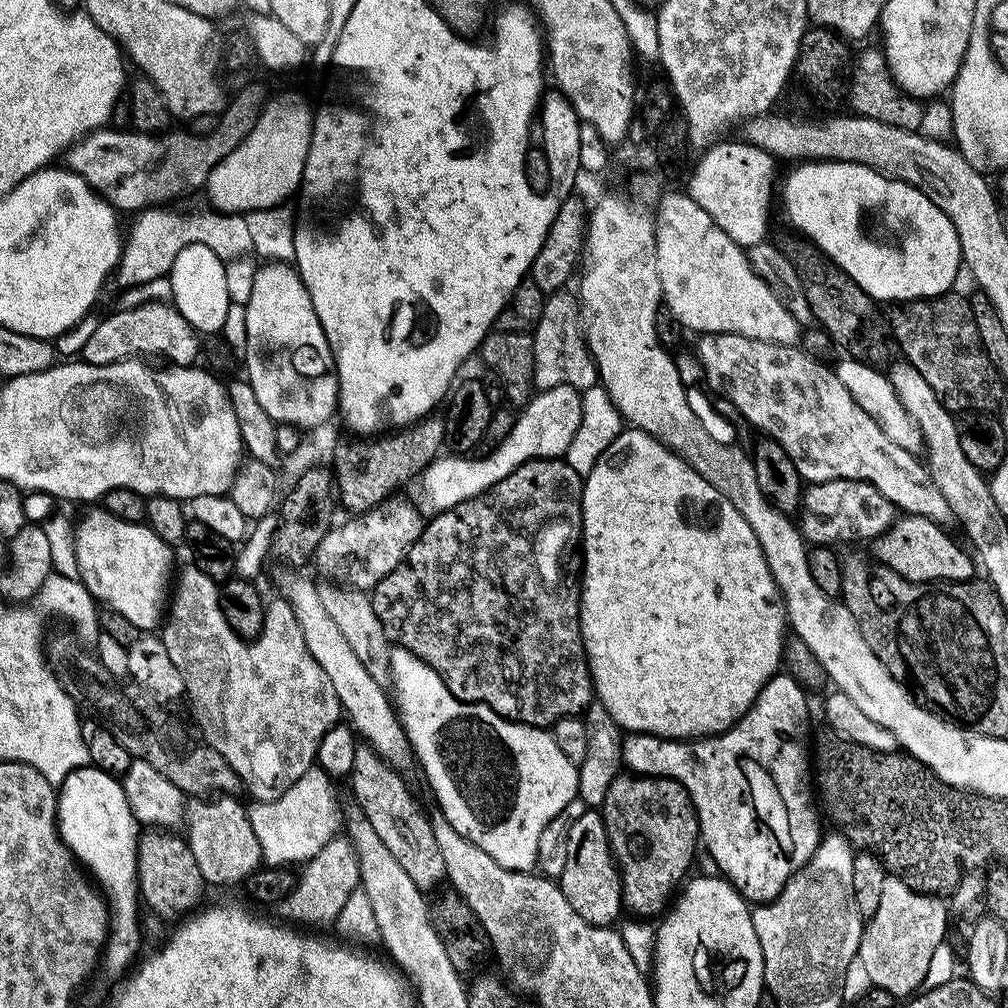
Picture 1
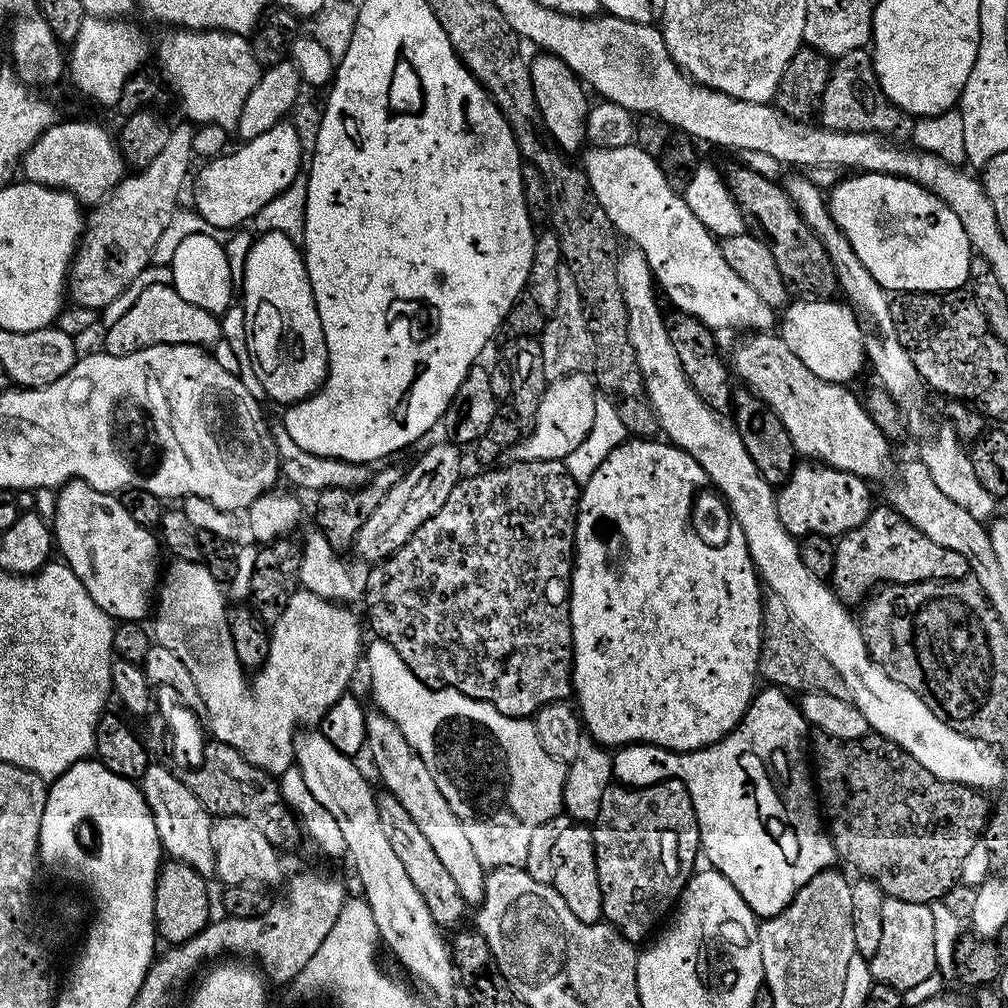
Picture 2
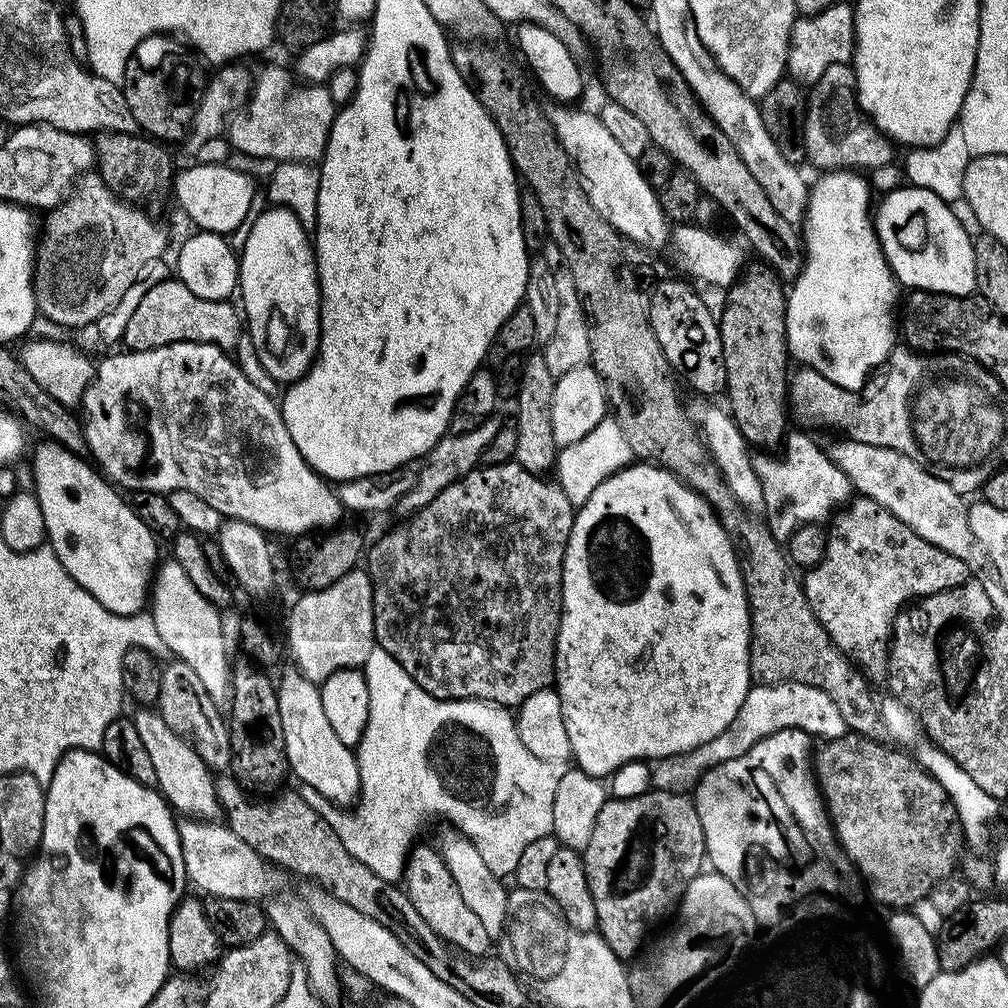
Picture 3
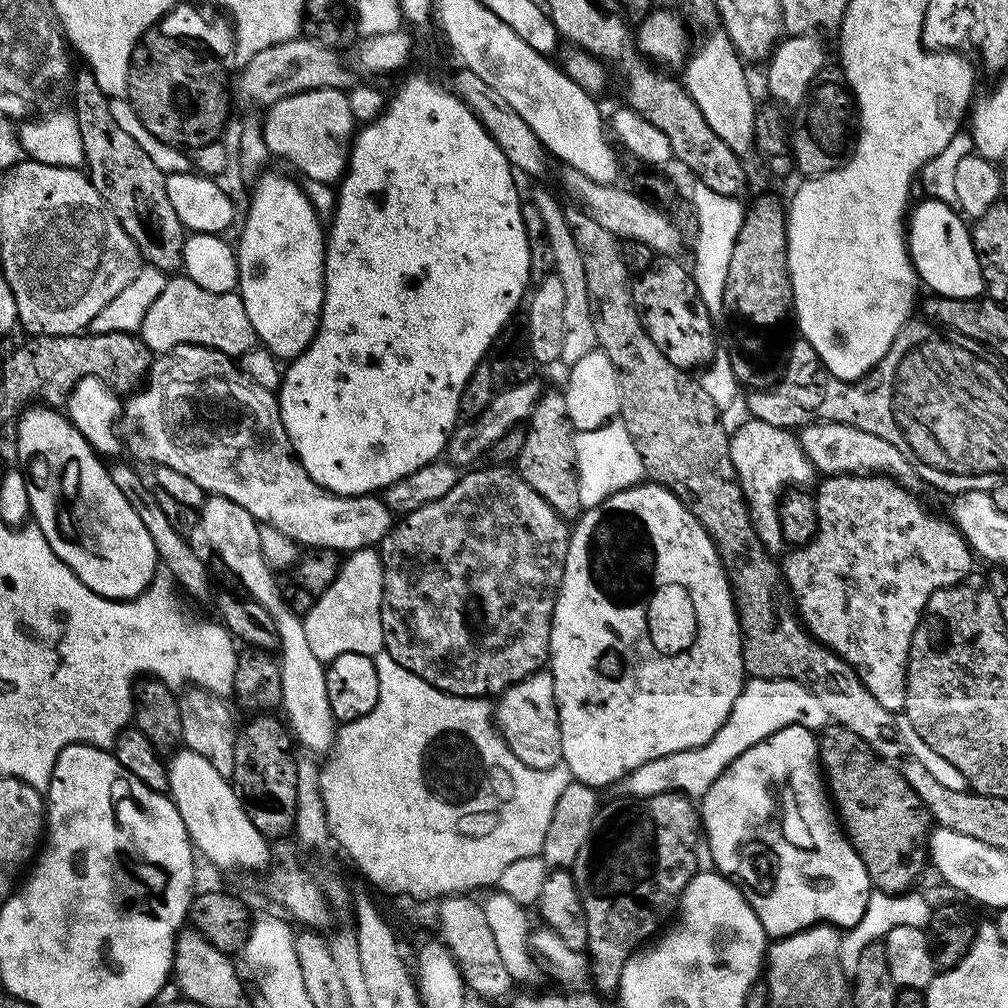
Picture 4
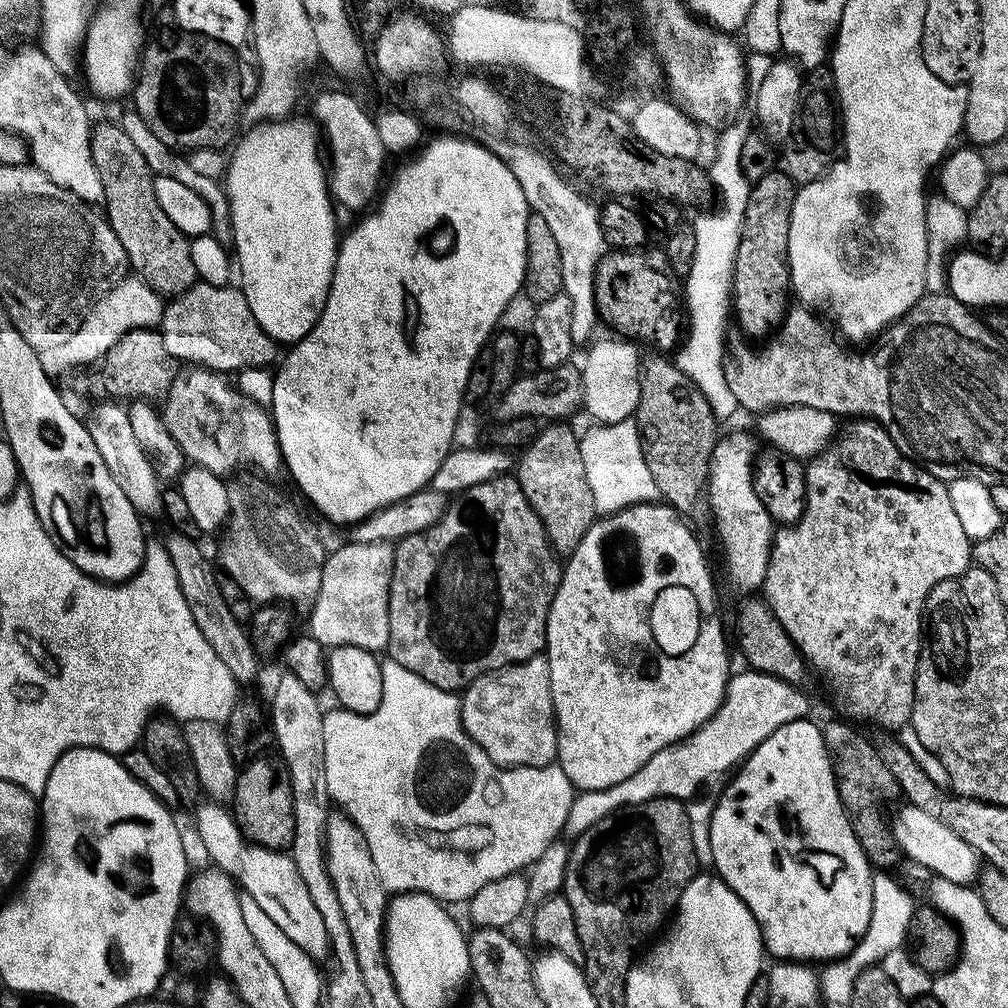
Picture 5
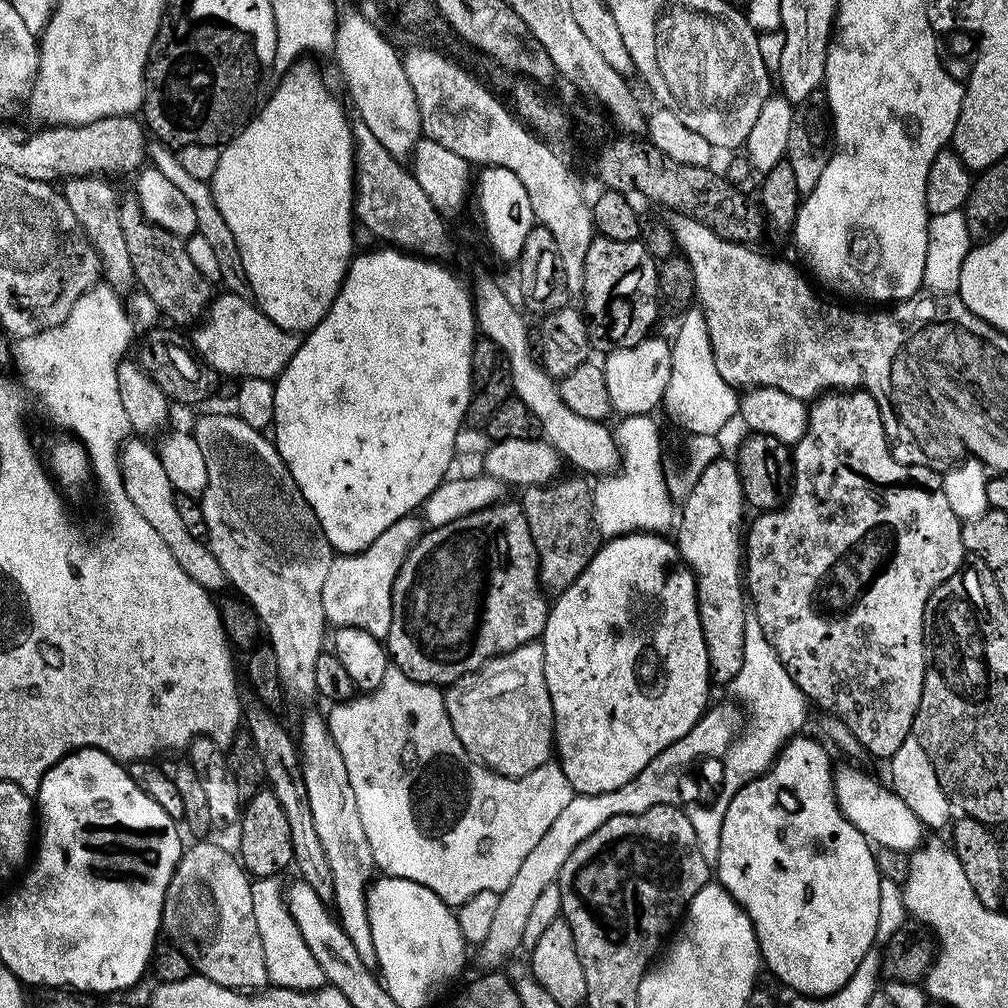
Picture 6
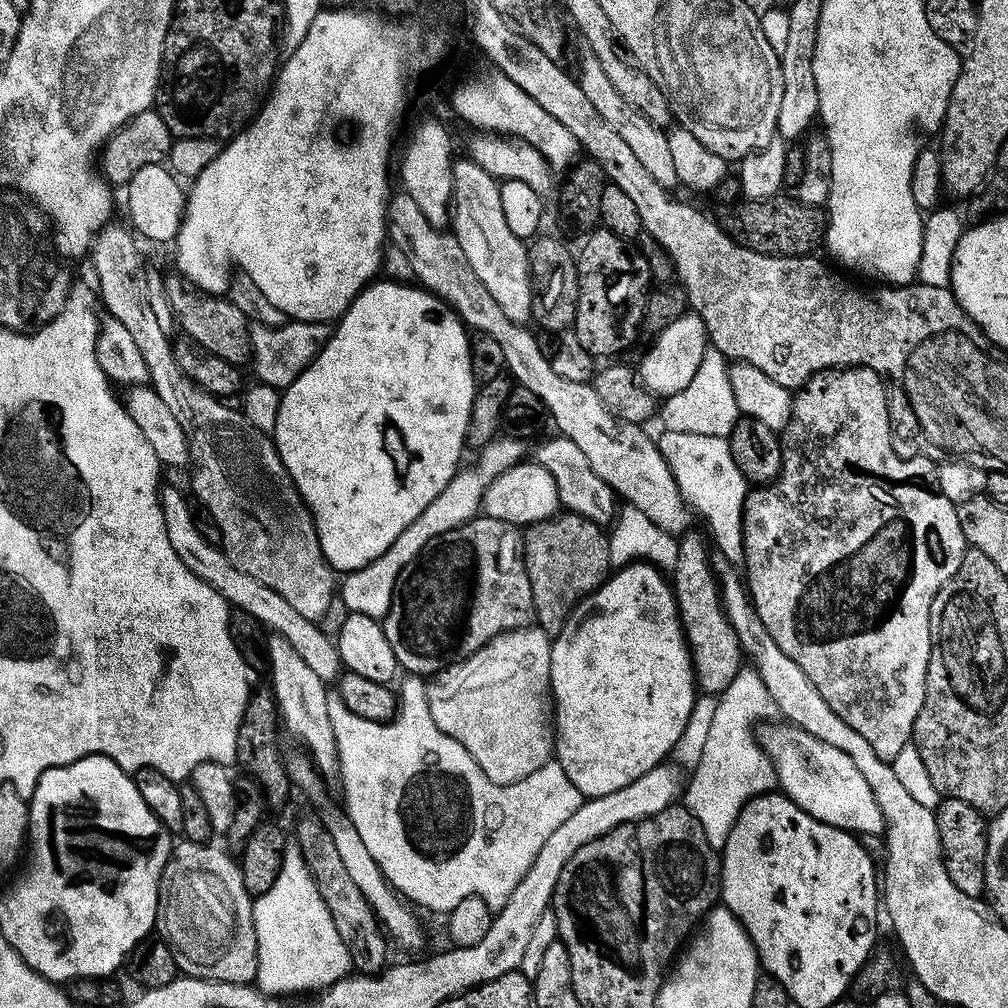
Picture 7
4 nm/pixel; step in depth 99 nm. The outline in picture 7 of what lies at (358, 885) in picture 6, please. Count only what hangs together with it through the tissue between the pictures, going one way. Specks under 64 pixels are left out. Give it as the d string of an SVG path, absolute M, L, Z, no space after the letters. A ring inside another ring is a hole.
M275 634L269 635L268 664L272 667L272 681L270 687L276 696L276 706L279 719L288 727L288 732L305 748L303 750L310 757L317 772L324 778L335 777L340 771L340 759L336 749L334 728L330 726L328 702L330 693L329 685L300 657L298 650L286 642L286 638Z

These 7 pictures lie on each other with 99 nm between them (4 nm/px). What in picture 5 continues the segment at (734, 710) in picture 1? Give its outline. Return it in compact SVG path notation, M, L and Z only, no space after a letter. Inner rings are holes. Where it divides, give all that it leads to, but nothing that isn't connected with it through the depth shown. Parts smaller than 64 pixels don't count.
M653 502L631 505L616 513L601 515L567 557L560 573L560 585L554 594L546 622L546 655L550 666L552 705L556 711L556 760L560 769L570 778L573 789L580 792L606 790L634 774L658 750L685 740L695 728L702 727L716 713L724 700L724 691L730 679L728 672L728 640L724 637L724 624L716 609L716 588L712 585L712 572L708 560L696 541L696 536L684 524L675 508Z

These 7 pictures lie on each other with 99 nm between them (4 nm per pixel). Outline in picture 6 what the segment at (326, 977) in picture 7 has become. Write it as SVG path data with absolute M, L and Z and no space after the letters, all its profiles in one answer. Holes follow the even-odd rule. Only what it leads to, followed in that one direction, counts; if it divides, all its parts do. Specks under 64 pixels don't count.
M256 878L252 880L252 902L254 918L258 922L258 934L262 934L262 950L266 954L266 970L269 981L278 988L297 988L299 992L309 992L311 988L325 987L322 966L310 954L303 941L302 934L293 924L282 888L272 878Z

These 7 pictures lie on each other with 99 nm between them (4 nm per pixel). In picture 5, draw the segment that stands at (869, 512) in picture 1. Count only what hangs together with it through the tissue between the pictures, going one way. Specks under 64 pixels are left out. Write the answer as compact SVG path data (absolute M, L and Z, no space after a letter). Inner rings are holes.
M732 432L717 439L706 489L706 504L710 516L716 519L716 536L724 551L724 572L728 575L729 586L736 592L744 592L740 594L763 589L774 535L772 518L755 494L753 468L758 457L758 440L753 433L752 436L748 432Z

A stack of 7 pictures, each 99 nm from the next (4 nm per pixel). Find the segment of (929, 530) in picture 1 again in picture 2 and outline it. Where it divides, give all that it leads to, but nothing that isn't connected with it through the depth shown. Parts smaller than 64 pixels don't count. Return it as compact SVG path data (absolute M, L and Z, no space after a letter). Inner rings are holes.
M891 506L873 507L866 522L862 522L862 526L845 532L835 541L835 550L836 557L830 584L836 595L848 606L856 603L859 605L877 586L917 584L923 580L963 580L970 572L966 558L962 554L946 550L942 546L938 546L938 542L930 542L930 538L926 538L926 534L922 534L922 530L918 530L906 518L902 518L902 514Z

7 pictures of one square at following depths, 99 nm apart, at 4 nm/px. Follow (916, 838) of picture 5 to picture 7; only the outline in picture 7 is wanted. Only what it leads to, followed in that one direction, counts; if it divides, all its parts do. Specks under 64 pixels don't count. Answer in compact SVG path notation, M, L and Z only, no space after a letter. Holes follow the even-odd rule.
M768 722L759 729L758 743L764 749L776 772L778 788L783 795L790 797L797 806L806 810L818 822L826 822L830 826L840 828L844 832L853 834L881 834L885 831L886 821L878 802L874 798L874 792L870 790L870 784L866 778L862 778L858 766L854 766L850 756L838 750L838 746L830 746L830 742L822 742L814 738L806 730L789 726L787 723Z

